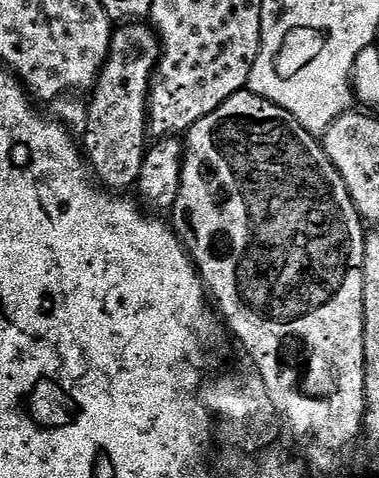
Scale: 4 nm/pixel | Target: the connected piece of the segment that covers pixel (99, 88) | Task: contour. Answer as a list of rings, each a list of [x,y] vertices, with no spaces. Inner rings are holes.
[[[142,21],[120,25],[111,35],[107,58],[99,67],[98,75],[93,82],[93,89],[90,91],[91,102],[86,103],[87,124],[81,134],[81,150],[94,181],[108,191],[127,192],[130,186],[132,189],[138,183],[141,176],[141,164],[145,147],[149,142],[147,95],[151,92],[151,76],[157,69],[160,53],[159,36],[150,25]]]

